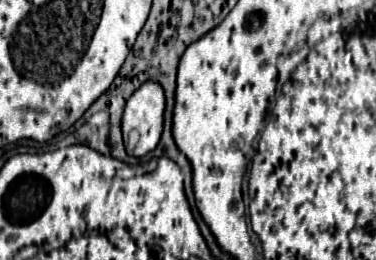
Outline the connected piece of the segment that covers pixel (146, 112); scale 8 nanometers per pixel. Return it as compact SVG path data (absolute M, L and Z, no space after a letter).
M145 82L133 92L123 110L123 134L137 128L141 138L135 146L135 156L145 156L155 150L163 132L165 94L157 82Z

